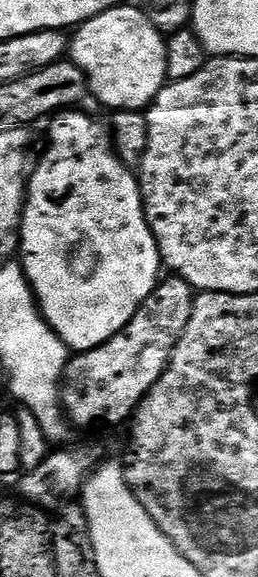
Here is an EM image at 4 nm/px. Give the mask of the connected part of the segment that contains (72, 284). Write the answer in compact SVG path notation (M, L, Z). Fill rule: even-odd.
M82 111L59 112L49 122L49 124L51 123L50 142L47 143L46 149L44 145L41 150L38 164L35 165L34 173L30 176L26 186L26 203L22 210L22 228L20 230L20 264L30 281L36 304L46 322L53 327L54 334L64 342L67 349L87 353L90 349L100 347L108 339L115 337L133 319L138 308L144 303L144 299L148 299L148 295L152 295L152 291L158 286L164 273L164 266L158 244L148 227L148 219L144 215L142 188L138 185L135 170L125 165L114 152L111 130L107 126L105 129L96 118L78 112Z

